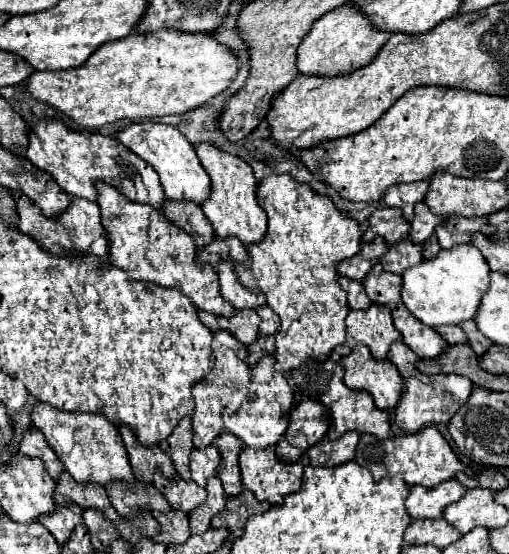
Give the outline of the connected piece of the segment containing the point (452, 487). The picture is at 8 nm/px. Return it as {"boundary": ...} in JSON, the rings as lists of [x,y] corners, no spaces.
{"boundary":[[[454,478],[448,482],[440,482],[440,486],[434,486],[434,488],[412,486],[406,498],[406,510],[414,520],[416,518],[442,518],[444,508],[460,500],[464,492],[466,488]]]}

